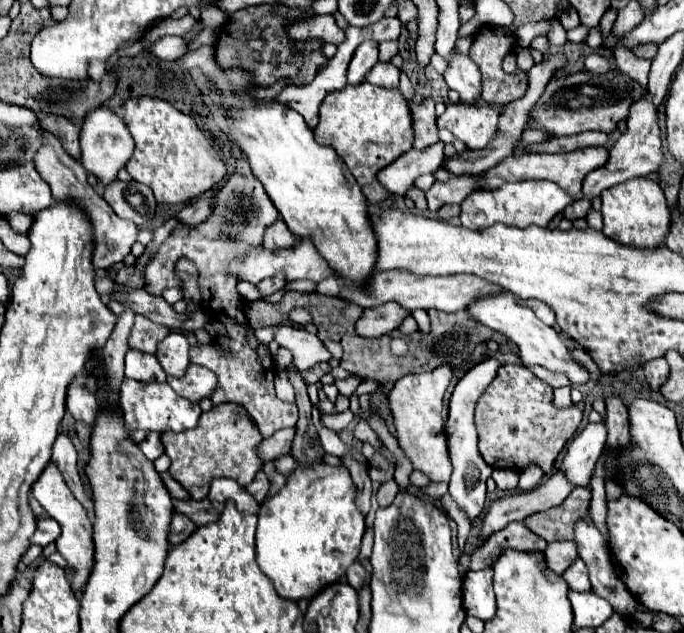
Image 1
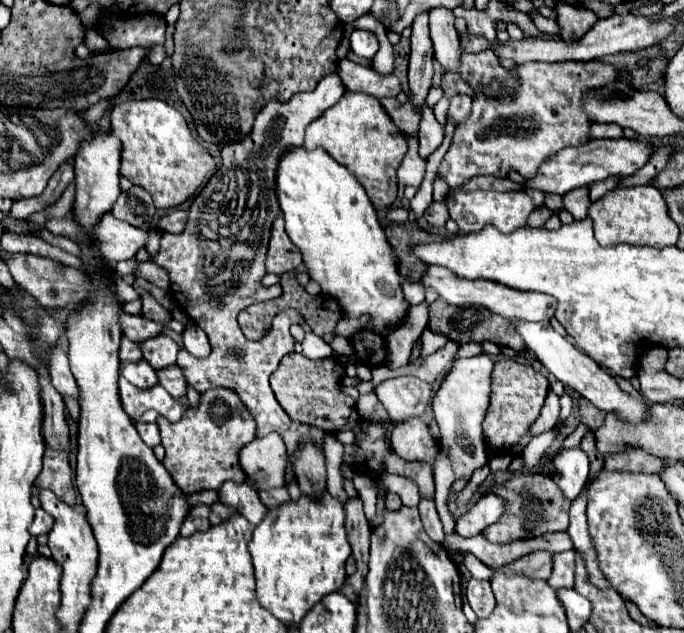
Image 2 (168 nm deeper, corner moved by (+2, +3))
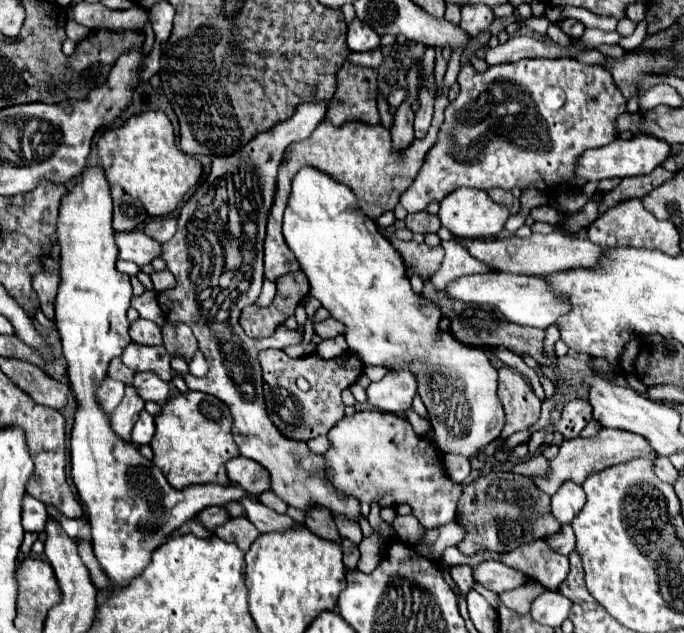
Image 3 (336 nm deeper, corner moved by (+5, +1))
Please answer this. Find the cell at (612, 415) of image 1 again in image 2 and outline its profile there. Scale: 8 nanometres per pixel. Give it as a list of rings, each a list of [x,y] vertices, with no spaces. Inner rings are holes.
[[[627,450],[623,454],[607,456],[605,470],[621,470],[621,472],[645,472],[659,474],[663,470],[663,460],[651,456],[643,450]]]

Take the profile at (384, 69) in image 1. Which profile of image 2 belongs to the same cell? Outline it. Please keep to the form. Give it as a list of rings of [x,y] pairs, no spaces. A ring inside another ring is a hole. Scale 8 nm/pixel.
[[[349,58],[339,60],[337,72],[339,72],[345,88],[351,92],[365,92],[375,98],[397,96],[401,92],[401,84],[393,74],[381,76],[371,66],[361,66]]]

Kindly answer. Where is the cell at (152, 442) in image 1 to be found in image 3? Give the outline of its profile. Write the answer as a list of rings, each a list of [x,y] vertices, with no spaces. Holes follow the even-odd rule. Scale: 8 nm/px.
[[[144,410],[138,418],[138,422],[134,424],[132,430],[132,442],[136,444],[150,444],[150,440],[154,438],[154,418]]]

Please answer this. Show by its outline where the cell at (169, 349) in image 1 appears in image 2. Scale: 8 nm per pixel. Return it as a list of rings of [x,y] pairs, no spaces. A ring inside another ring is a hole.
[[[159,334],[139,346],[143,352],[143,360],[147,360],[155,370],[175,364],[175,358],[179,352],[179,346],[167,334]]]

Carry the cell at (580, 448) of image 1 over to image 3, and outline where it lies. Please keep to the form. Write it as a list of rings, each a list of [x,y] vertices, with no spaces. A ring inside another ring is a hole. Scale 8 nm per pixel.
[[[564,482],[552,496],[552,512],[560,524],[570,524],[584,506],[584,490],[576,482]]]

